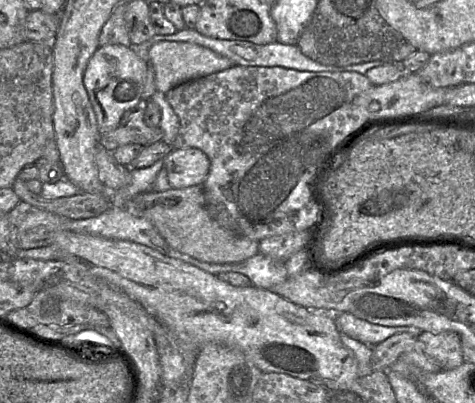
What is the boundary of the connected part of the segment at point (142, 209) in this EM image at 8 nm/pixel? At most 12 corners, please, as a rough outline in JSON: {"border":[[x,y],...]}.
{"border":[[202,185],[144,192],[119,208],[172,248],[238,263],[258,241],[210,216]]}

